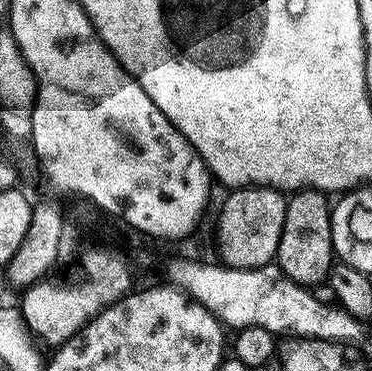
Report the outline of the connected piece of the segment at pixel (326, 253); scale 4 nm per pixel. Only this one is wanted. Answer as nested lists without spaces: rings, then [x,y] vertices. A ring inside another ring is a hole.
[[[298,189],[286,200],[284,229],[280,233],[276,265],[292,281],[303,285],[322,283],[336,259],[332,241],[332,221],[330,220],[332,203],[331,200],[326,199],[329,199],[327,192]]]

